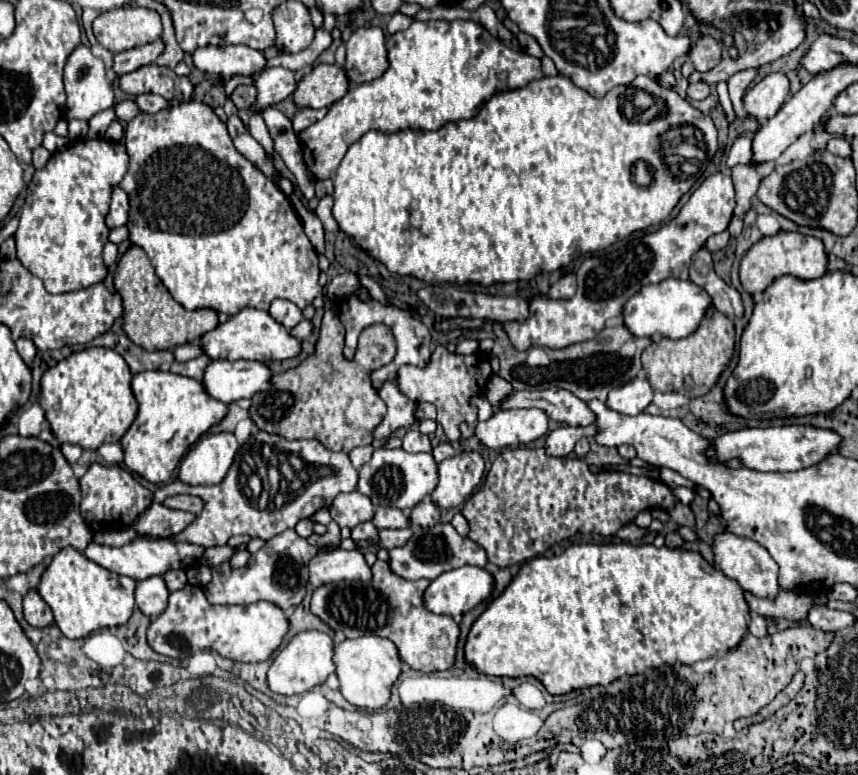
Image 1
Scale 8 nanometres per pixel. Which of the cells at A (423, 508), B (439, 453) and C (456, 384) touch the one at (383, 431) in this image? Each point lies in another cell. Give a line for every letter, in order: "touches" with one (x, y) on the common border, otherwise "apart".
A: apart
B: apart
C: touches (403, 393)

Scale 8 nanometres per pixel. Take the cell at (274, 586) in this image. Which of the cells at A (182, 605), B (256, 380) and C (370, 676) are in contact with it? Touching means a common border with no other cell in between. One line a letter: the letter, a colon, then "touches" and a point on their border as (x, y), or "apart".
A: touches (240, 604)
B: apart
C: apart

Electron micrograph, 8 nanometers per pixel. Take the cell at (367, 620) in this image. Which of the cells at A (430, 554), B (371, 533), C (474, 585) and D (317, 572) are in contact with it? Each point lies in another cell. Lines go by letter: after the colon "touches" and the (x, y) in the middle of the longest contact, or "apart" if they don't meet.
A: touches (404, 577)
B: apart
C: touches (428, 609)
D: touches (347, 579)

